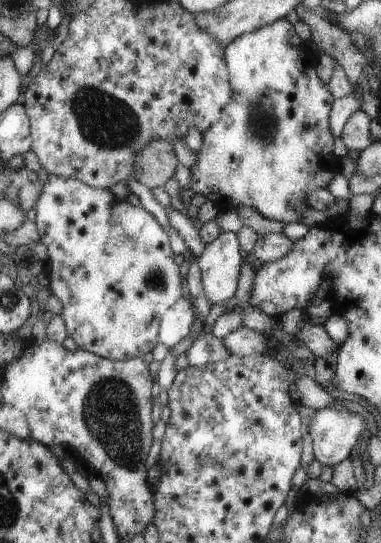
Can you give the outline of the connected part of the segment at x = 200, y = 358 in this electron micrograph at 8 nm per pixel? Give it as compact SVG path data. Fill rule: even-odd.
M212 333L197 338L185 353L188 356L189 367L213 364L231 356L223 339L217 338Z

